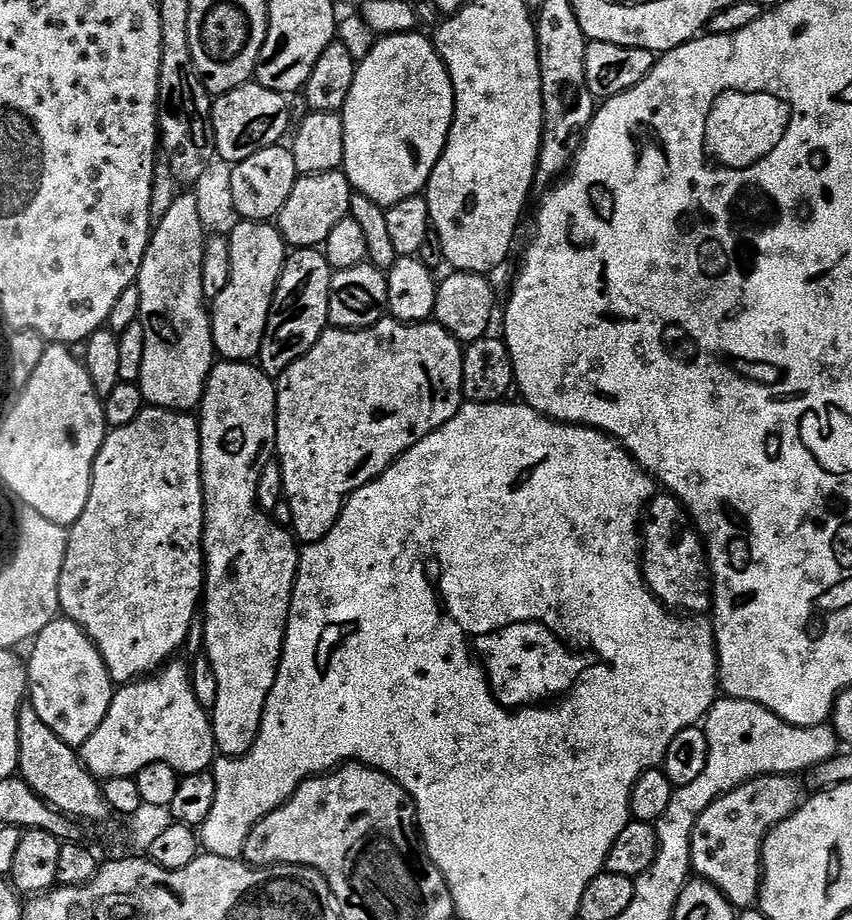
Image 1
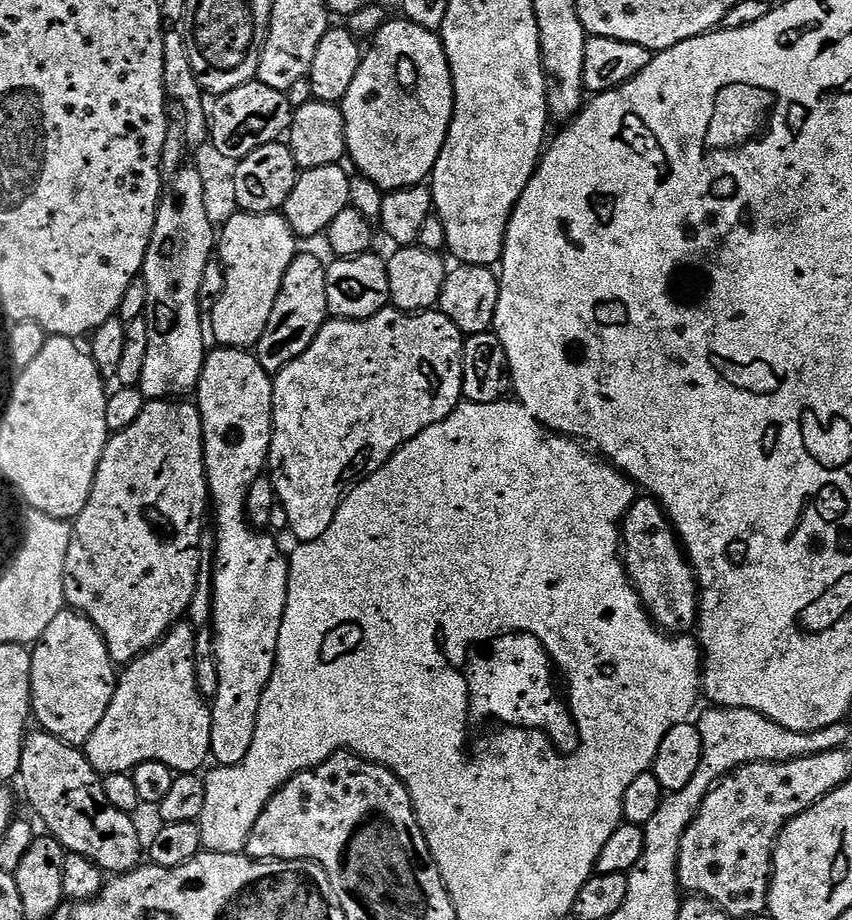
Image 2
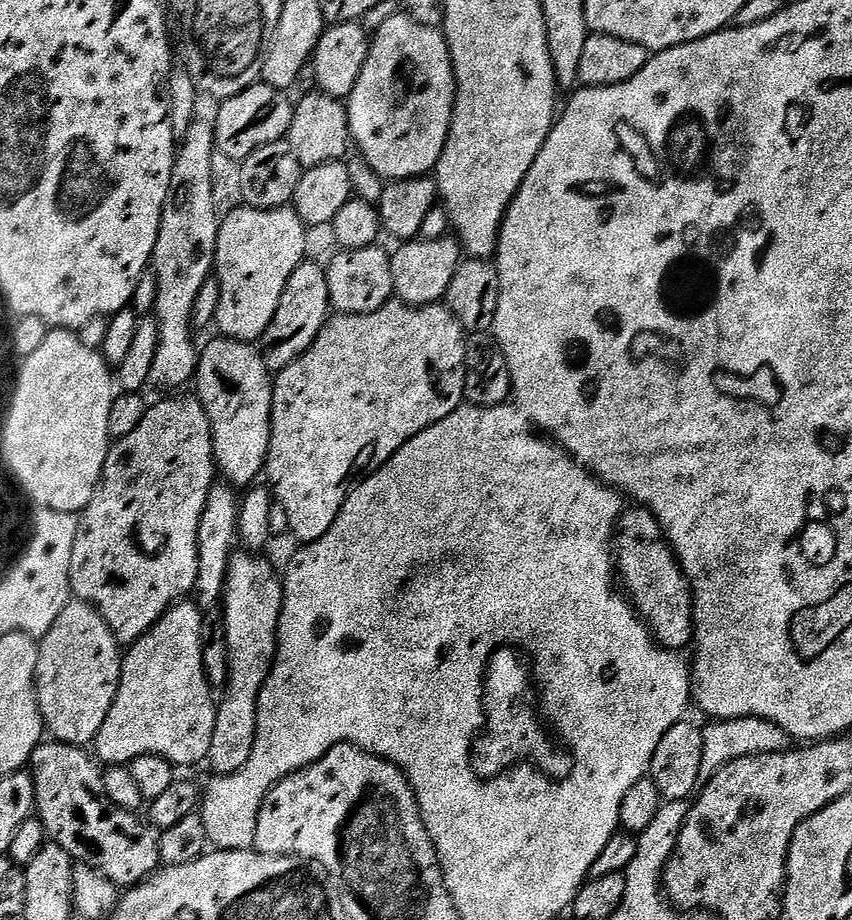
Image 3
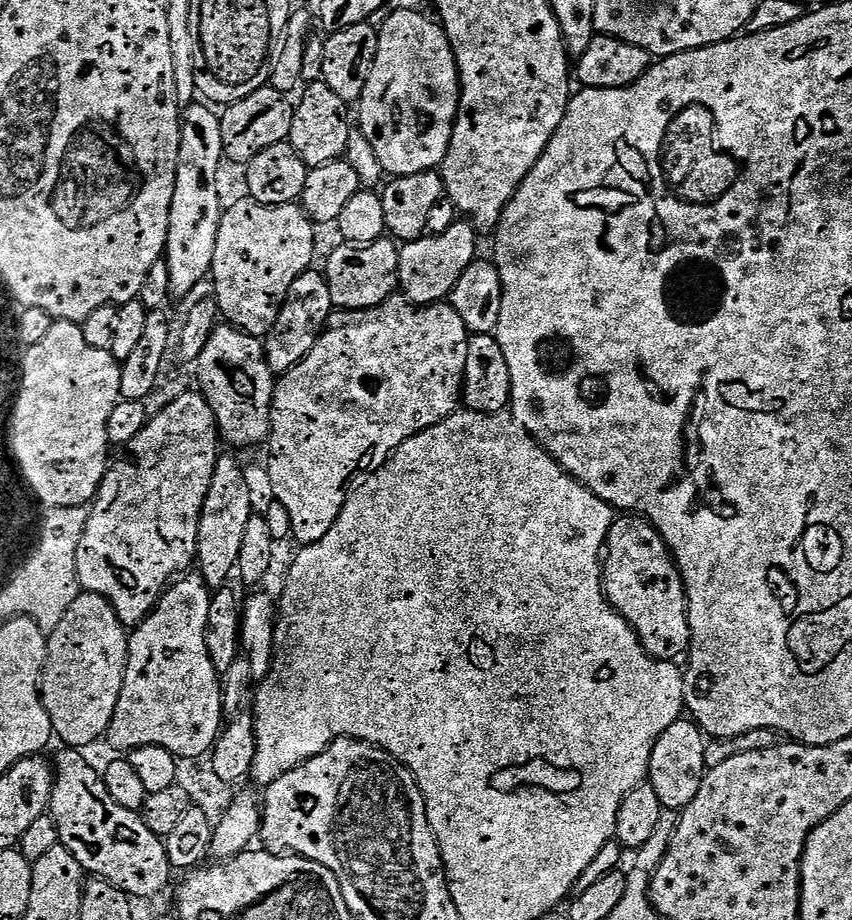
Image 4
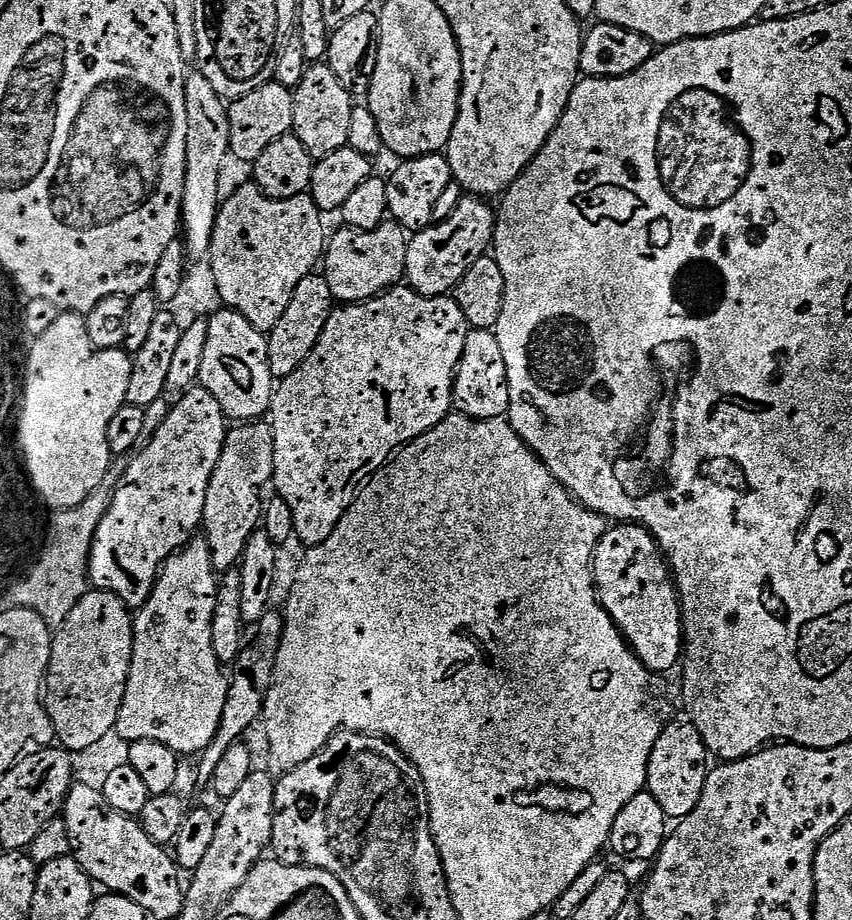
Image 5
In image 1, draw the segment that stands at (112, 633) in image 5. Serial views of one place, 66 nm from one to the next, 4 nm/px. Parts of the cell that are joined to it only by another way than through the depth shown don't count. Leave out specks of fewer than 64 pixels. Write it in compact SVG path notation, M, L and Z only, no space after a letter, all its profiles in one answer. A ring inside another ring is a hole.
M67 618L49 620L31 641L32 653L26 656L31 711L69 747L79 750L102 726L114 691L114 681L92 639L80 625Z

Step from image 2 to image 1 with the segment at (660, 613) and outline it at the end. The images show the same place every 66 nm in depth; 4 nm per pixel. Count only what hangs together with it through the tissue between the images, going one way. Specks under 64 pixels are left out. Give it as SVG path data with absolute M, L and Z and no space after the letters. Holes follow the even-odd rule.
M671 494L653 496L646 509L642 520L642 567L644 581L665 608L684 614L704 614L711 609L712 582L704 541L688 509Z

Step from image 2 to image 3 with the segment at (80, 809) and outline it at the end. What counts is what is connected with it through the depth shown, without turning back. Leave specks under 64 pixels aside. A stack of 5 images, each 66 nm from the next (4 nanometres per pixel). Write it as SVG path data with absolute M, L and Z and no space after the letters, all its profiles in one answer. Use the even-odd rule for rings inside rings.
M57 740L43 741L32 752L29 760L30 775L35 784L36 816L43 822L45 835L71 854L73 861L98 870L118 888L129 888L148 879L159 867L159 845L140 824L135 813L122 810L106 796L103 773L91 755L79 745L64 744Z

